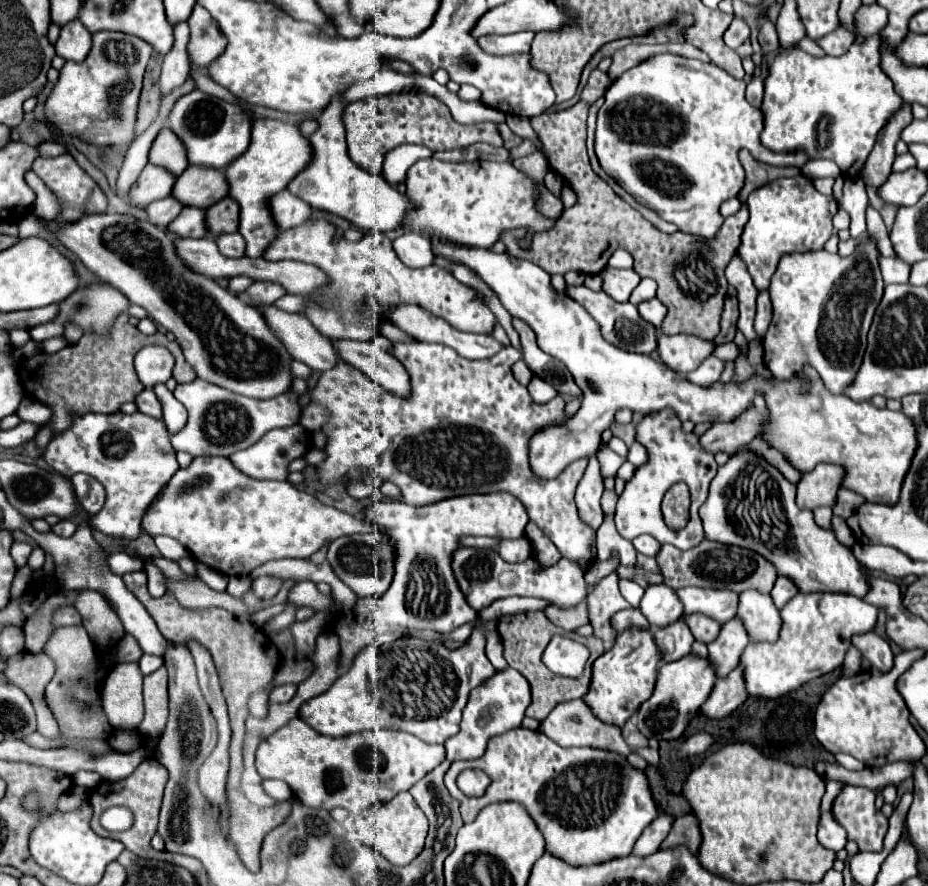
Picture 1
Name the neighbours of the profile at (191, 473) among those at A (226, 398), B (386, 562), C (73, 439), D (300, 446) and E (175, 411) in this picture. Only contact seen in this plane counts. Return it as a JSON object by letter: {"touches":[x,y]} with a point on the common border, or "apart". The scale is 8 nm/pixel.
{"A":{"touches":[212,455]},"B":{"touches":[354,533]},"C":{"touches":[170,479]},"D":{"touches":[251,476]},"E":"apart"}

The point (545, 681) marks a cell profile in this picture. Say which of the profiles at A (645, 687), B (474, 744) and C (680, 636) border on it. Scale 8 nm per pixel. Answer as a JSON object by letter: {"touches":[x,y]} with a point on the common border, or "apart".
{"A":{"touches":[591,672]},"B":{"touches":[528,684]},"C":"apart"}

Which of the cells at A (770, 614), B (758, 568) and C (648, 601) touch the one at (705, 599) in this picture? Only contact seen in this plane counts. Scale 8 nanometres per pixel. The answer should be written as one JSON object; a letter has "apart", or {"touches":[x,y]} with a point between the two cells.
{"A":{"touches":[737,604]},"B":{"touches":[708,588]},"C":{"touches":[680,602]}}

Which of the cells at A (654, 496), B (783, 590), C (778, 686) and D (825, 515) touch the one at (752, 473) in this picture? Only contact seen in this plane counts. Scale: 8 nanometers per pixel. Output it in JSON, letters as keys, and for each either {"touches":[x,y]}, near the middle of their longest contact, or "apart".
{"A":{"touches":[702,504]},"B":{"touches":[791,581]},"C":{"touches":[833,592]},"D":{"touches":[818,524]}}

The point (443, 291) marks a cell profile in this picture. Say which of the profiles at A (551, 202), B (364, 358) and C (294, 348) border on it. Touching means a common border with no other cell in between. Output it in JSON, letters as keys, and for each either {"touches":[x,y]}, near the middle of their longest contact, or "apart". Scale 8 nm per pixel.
{"A":"apart","B":{"touches":[352,339]},"C":{"touches":[316,328]}}

